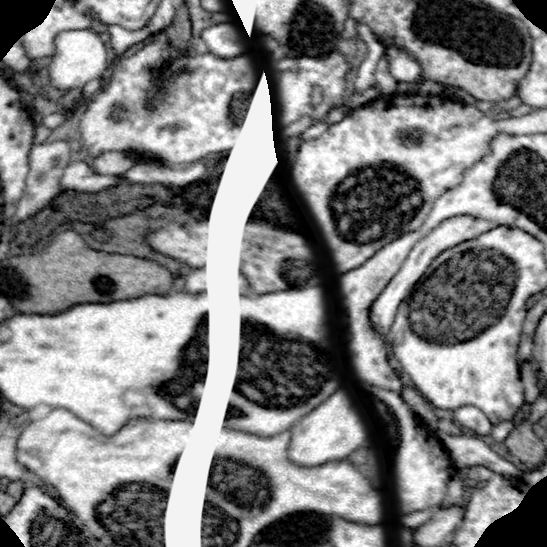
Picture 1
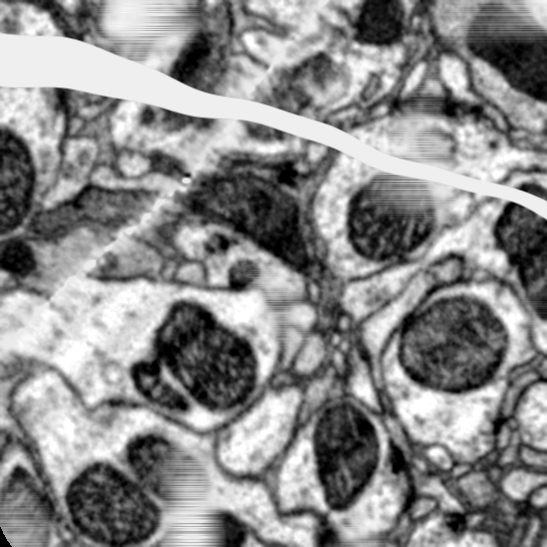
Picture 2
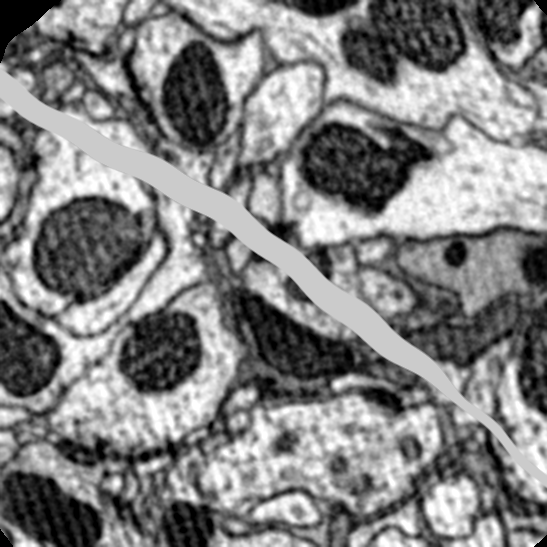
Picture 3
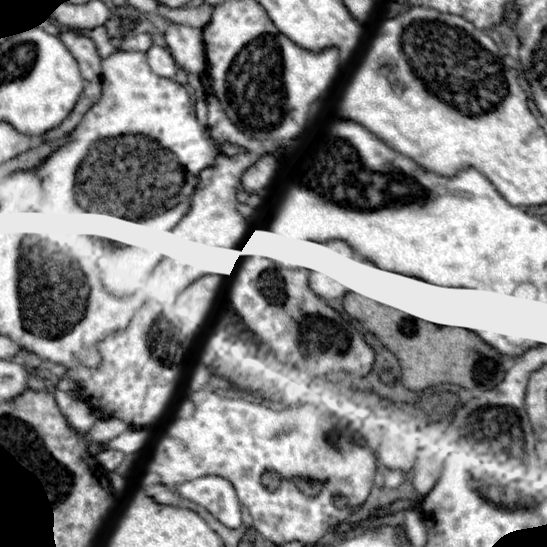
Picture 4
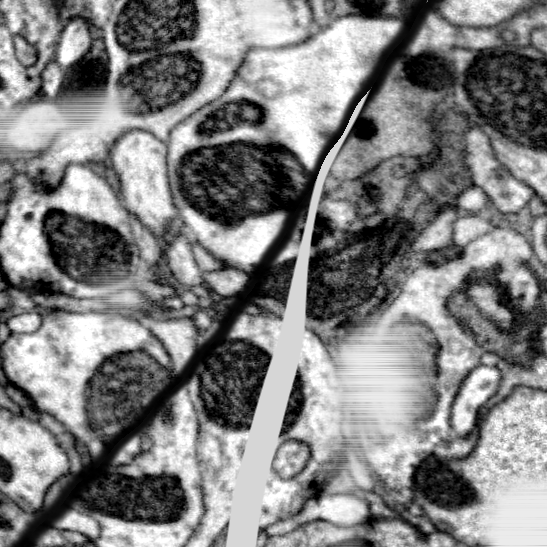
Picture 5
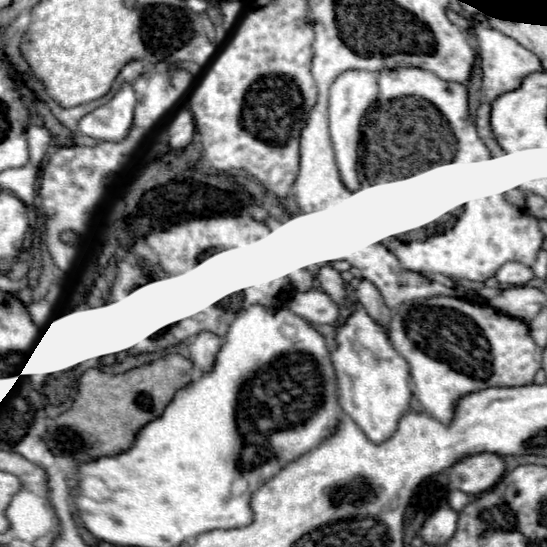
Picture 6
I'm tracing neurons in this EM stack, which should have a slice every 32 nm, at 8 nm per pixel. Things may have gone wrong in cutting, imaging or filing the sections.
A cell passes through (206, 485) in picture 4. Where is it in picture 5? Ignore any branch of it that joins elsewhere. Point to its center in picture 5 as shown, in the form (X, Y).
(483, 385)

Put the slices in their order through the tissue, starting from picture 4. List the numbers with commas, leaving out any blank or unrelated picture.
4, 6, 3, 1, 2, 5

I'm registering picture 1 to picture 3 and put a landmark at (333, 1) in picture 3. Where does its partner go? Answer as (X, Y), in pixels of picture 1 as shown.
(283, 528)

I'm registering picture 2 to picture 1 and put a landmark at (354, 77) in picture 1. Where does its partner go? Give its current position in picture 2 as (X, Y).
(407, 75)

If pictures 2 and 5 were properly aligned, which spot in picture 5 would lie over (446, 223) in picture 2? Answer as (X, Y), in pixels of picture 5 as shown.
(205, 431)

